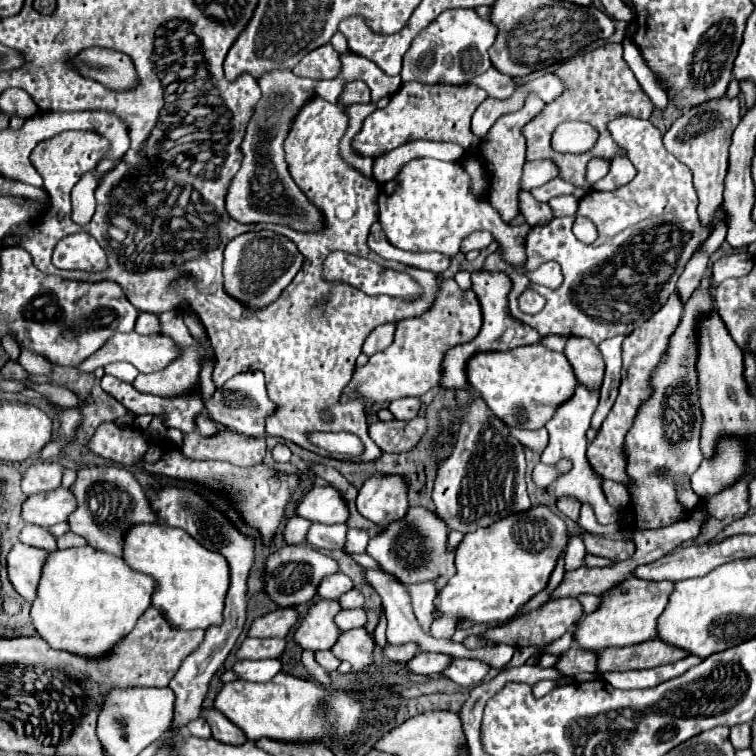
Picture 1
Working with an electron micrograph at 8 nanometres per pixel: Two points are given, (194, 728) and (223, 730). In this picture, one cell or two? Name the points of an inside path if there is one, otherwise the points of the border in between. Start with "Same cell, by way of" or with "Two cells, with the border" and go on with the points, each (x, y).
Two cells, with the border (200, 717), (203, 717), (203, 720), (206, 720), (210, 724), (210, 729), (212, 730), (212, 737)

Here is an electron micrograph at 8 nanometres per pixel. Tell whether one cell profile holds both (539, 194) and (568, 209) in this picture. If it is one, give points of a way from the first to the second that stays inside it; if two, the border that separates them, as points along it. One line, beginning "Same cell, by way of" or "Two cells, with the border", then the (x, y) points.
Two cells, with the border (549, 203), (549, 201), (552, 198), (558, 196), (577, 196)

